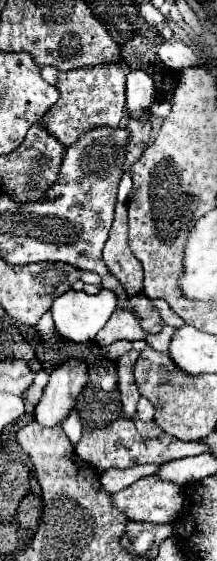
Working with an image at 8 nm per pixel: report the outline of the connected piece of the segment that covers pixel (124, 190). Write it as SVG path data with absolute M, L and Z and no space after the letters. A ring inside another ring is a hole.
M126 171L124 177L122 177L122 181L120 181L120 185L118 185L118 201L122 201L122 203L128 201L128 195L130 195L130 191L132 191L132 185L130 173Z

